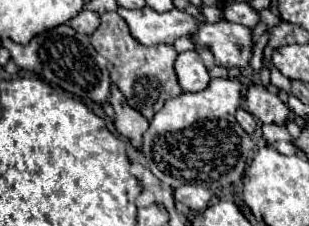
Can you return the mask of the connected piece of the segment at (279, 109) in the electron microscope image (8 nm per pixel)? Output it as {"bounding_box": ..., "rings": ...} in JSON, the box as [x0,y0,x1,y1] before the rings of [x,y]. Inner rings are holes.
{"bounding_box":[247,85,293,125],"rings":[[[253,85],[247,89],[247,111],[261,123],[287,125],[289,121],[293,121],[289,107],[263,85]]]}

